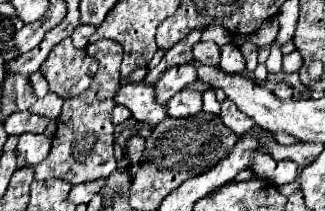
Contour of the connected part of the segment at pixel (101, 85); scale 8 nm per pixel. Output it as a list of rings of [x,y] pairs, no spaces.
[[[99,40],[87,46],[87,54],[91,54],[99,62],[99,72],[83,94],[65,100],[61,116],[57,118],[57,134],[53,136],[51,152],[43,162],[45,170],[37,170],[35,180],[63,178],[71,184],[81,184],[87,180],[107,178],[117,166],[113,154],[115,126],[111,122],[111,116],[115,108],[113,96],[121,82],[119,66],[123,58],[123,48],[113,40]]]

